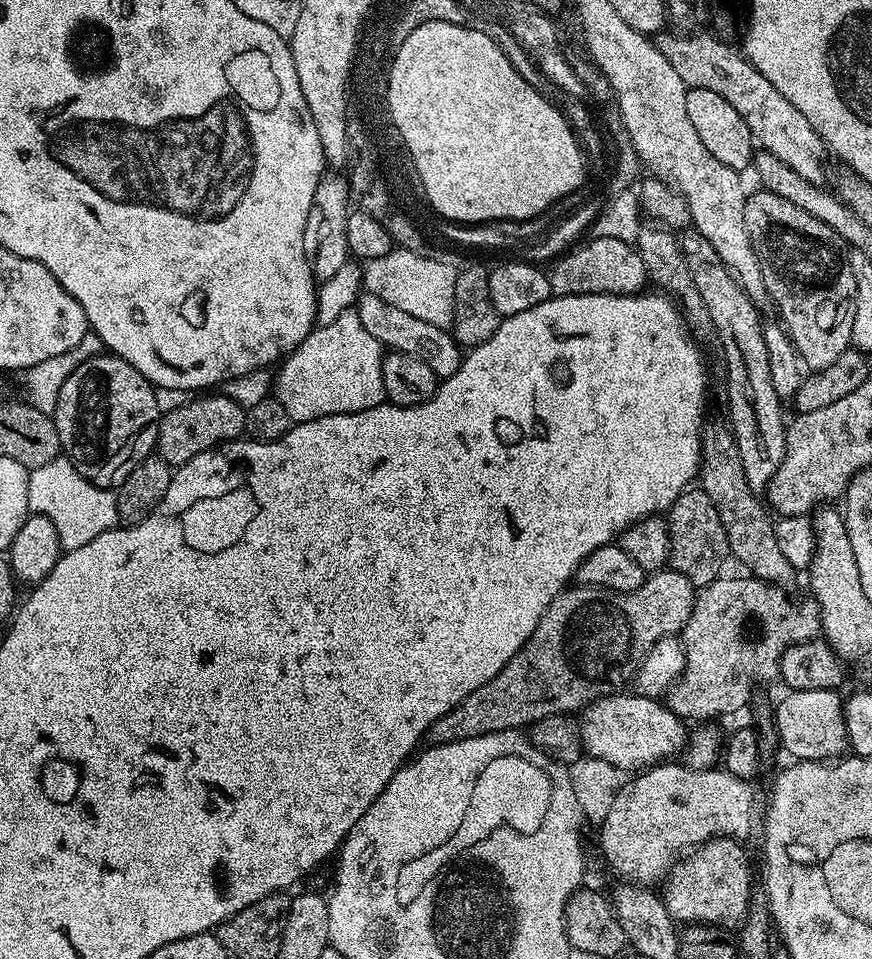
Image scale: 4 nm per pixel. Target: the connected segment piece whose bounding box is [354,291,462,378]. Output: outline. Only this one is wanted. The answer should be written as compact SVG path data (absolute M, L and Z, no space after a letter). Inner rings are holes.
M365 291L360 296L354 305L354 311L362 326L366 326L366 330L374 334L374 338L378 338L378 342L383 344L385 349L414 354L414 358L422 358L422 362L426 362L426 366L434 370L437 378L449 376L454 374L454 370L458 370L462 349L449 329L439 328L430 322L414 318L414 314L398 310L398 306L378 298L370 291Z

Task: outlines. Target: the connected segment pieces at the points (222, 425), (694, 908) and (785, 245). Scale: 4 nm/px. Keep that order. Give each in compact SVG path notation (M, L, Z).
M200 394L189 398L185 404L178 406L178 410L170 410L161 415L155 451L166 463L173 466L185 464L206 450L218 448L221 444L241 439L245 435L245 408L238 406L238 402L229 396L212 395L216 394Z
M716 836L705 844L696 845L687 855L673 863L662 884L662 899L674 921L684 920L689 925L716 925L725 930L743 924L744 917L748 915L748 905L754 896L754 872L748 869L748 856L740 844L743 843L739 839Z
M759 190L747 197L744 201L744 217L746 218L746 230L752 239L752 245L756 251L756 257L760 260L760 269L762 270L762 278L764 279L764 291L767 299L776 303L776 308L780 311L779 319L784 325L784 331L788 337L792 339L792 344L796 348L796 352L800 355L803 367L808 370L822 370L826 366L830 366L852 343L852 331L854 330L854 322L852 321L852 307L856 298L856 279L854 278L854 270L852 269L851 259L846 255L846 245L840 236L834 230L830 230L830 226L826 226L826 222L818 222L818 218L814 218L814 214L806 214L806 210L801 210L799 206L794 206L794 202L786 202L786 198L782 198L778 194L767 190Z

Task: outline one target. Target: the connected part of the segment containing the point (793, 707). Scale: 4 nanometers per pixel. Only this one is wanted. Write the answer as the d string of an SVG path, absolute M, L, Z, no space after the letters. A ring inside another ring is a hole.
M830 688L789 691L788 697L777 706L776 712L774 711L780 748L788 751L797 761L832 762L843 757L848 748L848 735L844 721L844 700L840 694Z

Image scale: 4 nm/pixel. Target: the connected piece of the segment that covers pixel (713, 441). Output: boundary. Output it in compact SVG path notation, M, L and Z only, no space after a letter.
M708 422L701 431L698 484L706 494L710 494L710 502L714 502L718 518L722 518L729 553L733 557L737 556L752 571L749 573L755 579L788 586L794 576L794 570L790 562L786 562L782 550L778 550L778 538L769 509L752 489L750 482L746 482L746 470L742 470L742 457L738 454L736 439L727 423Z

